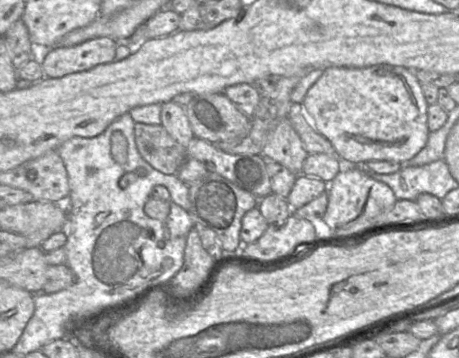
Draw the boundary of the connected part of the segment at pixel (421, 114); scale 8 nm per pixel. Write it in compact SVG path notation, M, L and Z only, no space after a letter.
M380 64L364 68L329 67L308 90L302 106L313 128L334 147L344 166L365 166L371 161L406 164L427 144L428 104L414 71L402 66Z

